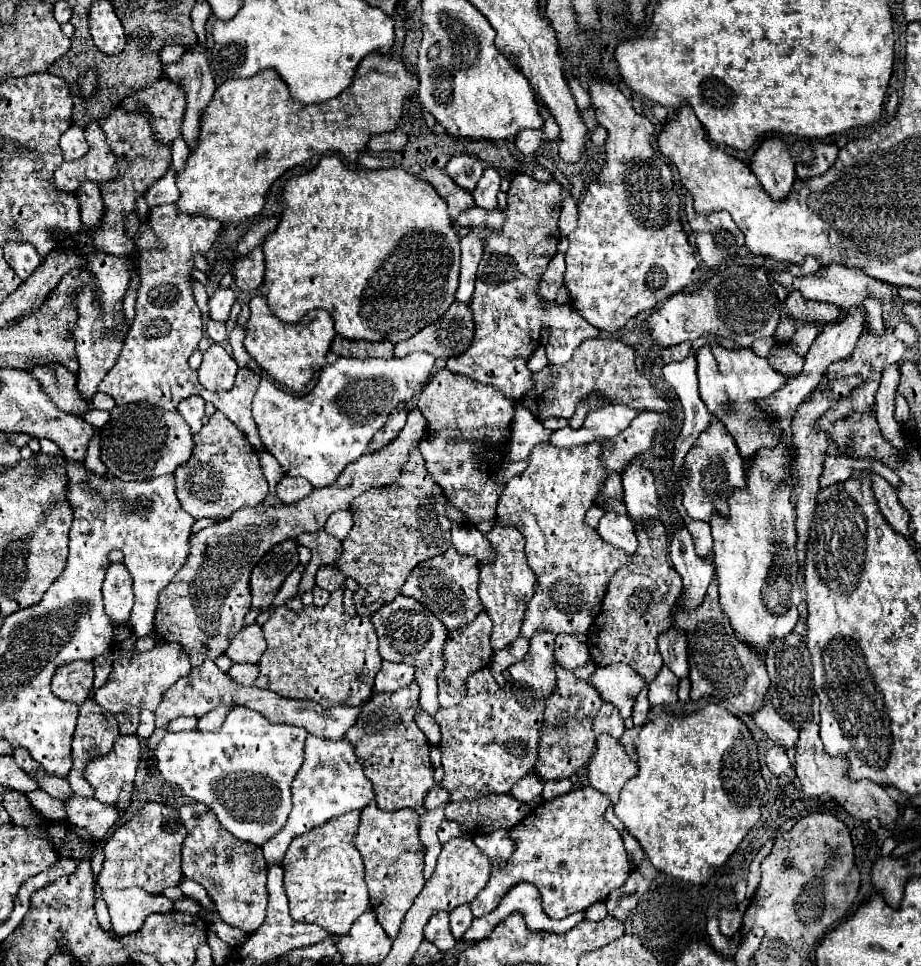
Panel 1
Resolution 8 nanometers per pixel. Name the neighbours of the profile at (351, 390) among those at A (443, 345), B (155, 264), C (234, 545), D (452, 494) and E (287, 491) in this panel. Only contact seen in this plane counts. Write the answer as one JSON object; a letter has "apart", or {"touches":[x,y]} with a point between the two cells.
{"A":{"touches":[416,351]},"B":{"touches":[254,419]},"C":{"touches":[341,472]},"D":{"touches":[422,387]},"E":{"touches":[301,477]}}

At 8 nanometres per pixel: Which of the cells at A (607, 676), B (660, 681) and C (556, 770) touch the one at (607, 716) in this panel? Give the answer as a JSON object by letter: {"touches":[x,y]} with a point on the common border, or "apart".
{"A":{"touches":[615,707]},"B":"apart","C":{"touches":[594,719]}}

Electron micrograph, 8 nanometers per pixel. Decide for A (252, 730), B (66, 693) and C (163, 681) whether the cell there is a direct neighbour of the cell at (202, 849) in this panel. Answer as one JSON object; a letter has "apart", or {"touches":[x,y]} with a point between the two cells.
{"A":{"touches":[223,826]},"B":"apart","C":"apart"}

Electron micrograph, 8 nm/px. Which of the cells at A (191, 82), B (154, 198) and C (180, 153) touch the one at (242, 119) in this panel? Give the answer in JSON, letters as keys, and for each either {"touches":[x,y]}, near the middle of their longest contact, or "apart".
{"A":{"touches":[200,117]},"B":{"touches":[177,187]},"C":{"touches":[185,162]}}

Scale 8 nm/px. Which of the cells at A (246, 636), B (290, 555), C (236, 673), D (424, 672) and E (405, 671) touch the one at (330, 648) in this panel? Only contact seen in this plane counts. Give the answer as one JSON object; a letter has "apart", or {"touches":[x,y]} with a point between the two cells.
{"A":{"touches":[265,643]},"B":{"touches":[276,594]},"C":{"touches":[256,675]},"D":{"touches":[376,636]},"E":{"touches":[375,676]}}

